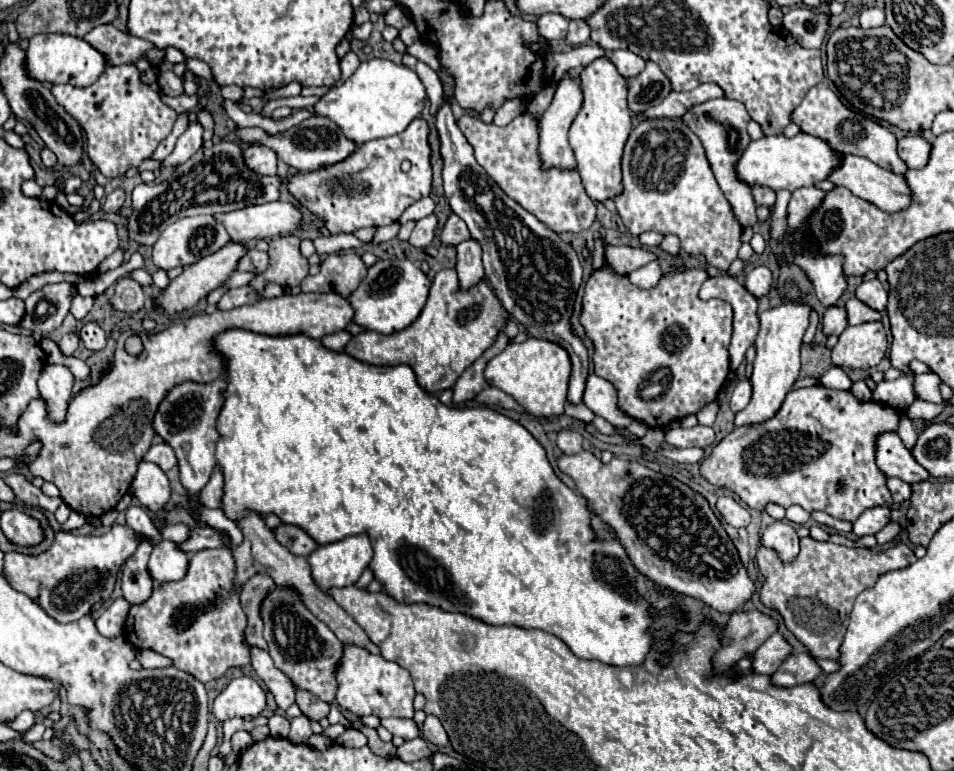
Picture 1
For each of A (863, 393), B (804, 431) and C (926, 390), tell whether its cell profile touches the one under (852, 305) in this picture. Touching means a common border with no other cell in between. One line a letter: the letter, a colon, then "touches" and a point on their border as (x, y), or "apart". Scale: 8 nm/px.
A: apart
B: apart
C: apart

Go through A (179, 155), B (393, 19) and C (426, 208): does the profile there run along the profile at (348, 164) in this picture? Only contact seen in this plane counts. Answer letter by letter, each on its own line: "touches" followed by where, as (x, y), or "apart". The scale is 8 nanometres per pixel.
A: apart
B: apart
C: touches (410, 205)

